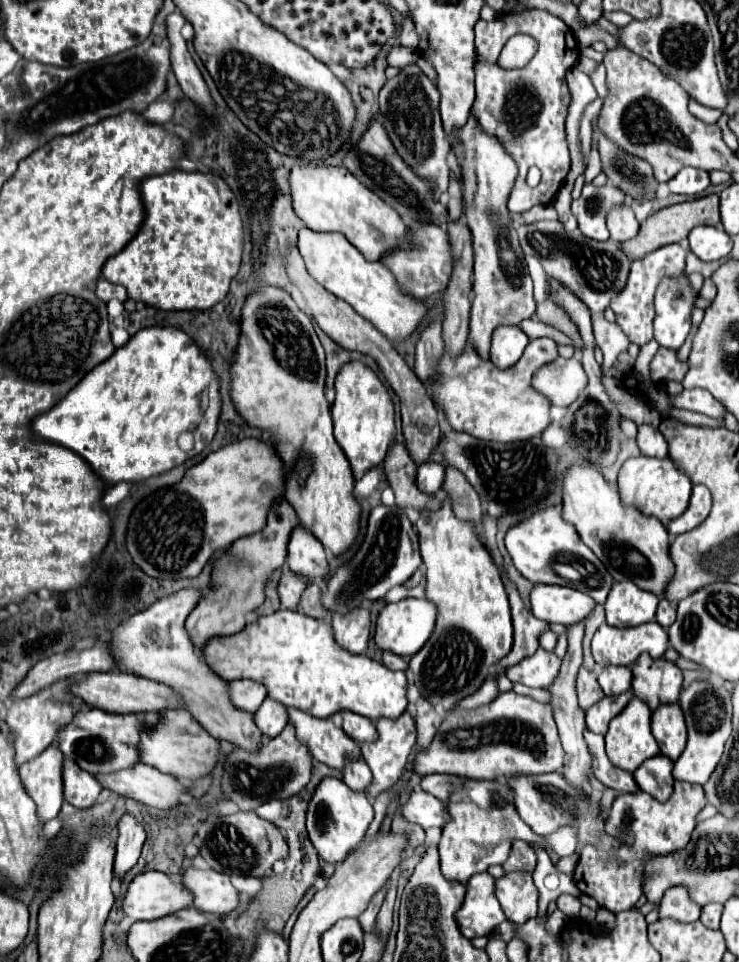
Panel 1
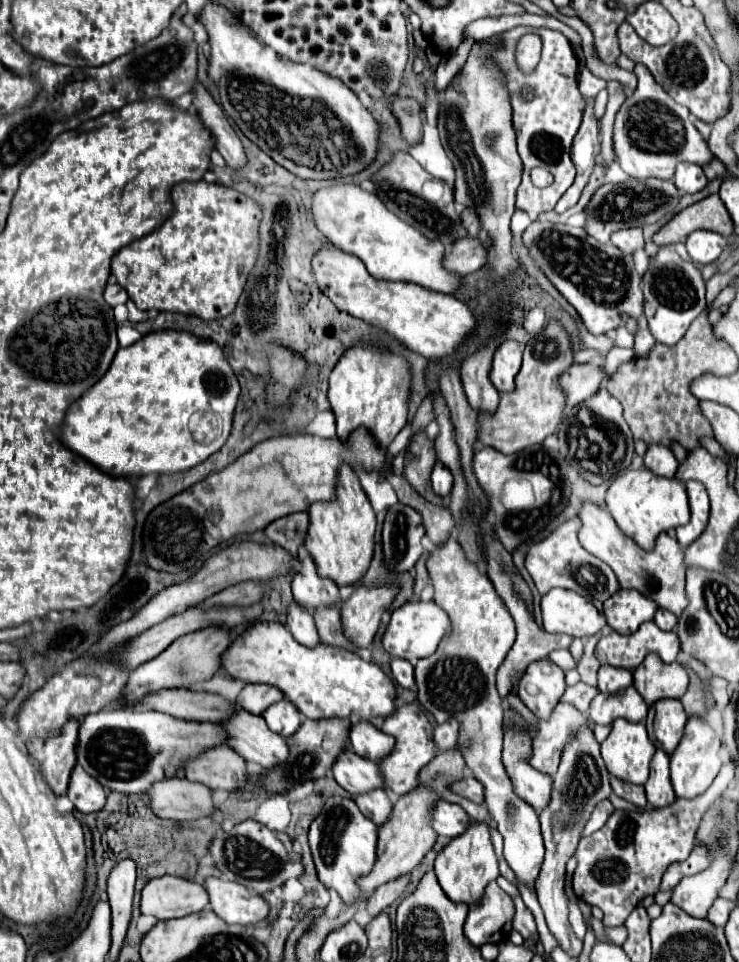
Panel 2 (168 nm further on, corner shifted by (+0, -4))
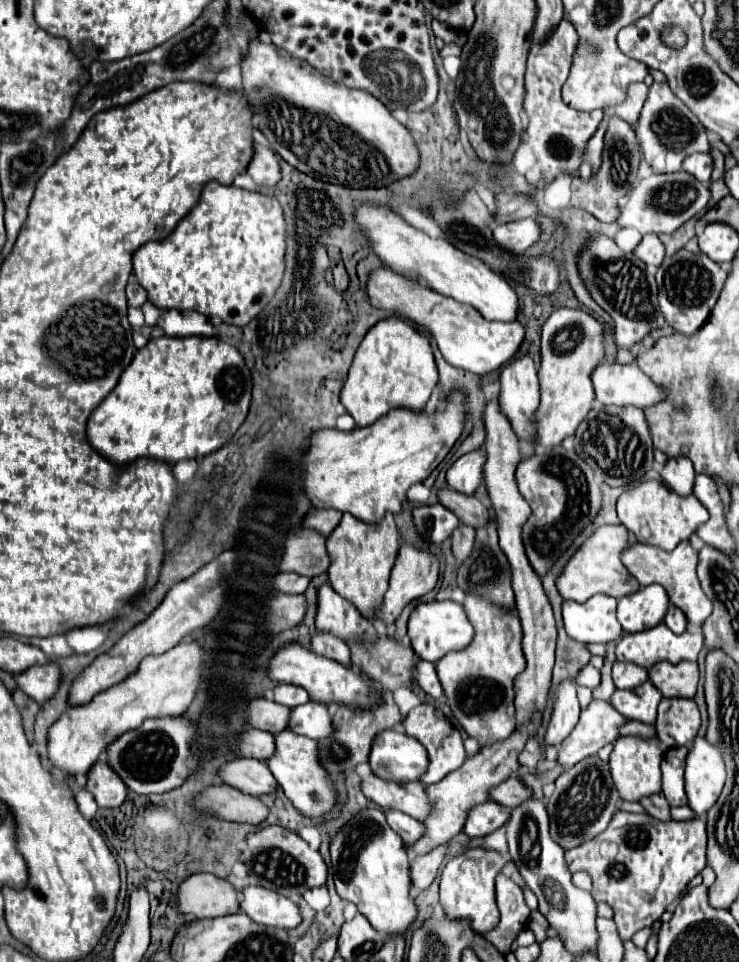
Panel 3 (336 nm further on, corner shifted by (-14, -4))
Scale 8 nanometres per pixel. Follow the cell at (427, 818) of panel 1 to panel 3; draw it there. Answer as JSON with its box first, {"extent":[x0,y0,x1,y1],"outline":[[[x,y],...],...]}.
{"extent":[463,801,509,837],"outline":[[[485,801],[469,811],[463,833],[467,837],[485,837],[487,833],[499,829],[507,821],[507,817],[509,811],[505,811],[501,805],[495,805],[493,801]]]}

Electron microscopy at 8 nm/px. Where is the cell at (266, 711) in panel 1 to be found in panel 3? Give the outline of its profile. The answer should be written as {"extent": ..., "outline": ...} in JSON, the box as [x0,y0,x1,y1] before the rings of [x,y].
{"extent":[289,701,333,739],"outline":[[[315,701],[297,705],[291,709],[289,729],[297,735],[311,737],[311,739],[323,739],[333,733],[333,725],[331,725],[327,707]]]}

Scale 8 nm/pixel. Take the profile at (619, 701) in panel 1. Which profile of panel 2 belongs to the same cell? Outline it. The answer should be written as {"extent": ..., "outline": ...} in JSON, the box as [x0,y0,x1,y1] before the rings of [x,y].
{"extent":[589,687,647,725],"outline":[[[635,687],[623,689],[623,693],[615,695],[605,695],[599,693],[589,707],[589,721],[591,723],[601,723],[601,725],[611,725],[615,719],[627,719],[633,723],[643,721],[647,715],[647,703],[643,697],[637,693]]]}

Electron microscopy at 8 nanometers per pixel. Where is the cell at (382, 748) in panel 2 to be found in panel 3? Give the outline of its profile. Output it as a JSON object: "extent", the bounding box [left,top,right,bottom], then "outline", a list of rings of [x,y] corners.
{"extent":[369,729,427,781],"outline":[[[387,729],[375,735],[369,765],[377,777],[389,781],[417,781],[427,767],[427,751],[413,737]]]}

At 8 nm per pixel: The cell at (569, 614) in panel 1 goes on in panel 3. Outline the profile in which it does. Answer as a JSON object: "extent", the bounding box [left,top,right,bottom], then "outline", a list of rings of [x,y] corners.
{"extent":[563,595,623,643],"outline":[[[593,595],[585,603],[563,601],[563,623],[571,639],[581,643],[619,641],[623,629],[615,615],[617,601],[607,595]]]}

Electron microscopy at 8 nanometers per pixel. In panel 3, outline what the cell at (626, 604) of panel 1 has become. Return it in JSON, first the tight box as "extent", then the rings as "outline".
{"extent":[617,585,669,633],"outline":[[[647,585],[637,593],[619,599],[617,617],[627,633],[635,633],[659,625],[667,609],[669,609],[667,591],[659,585]]]}

